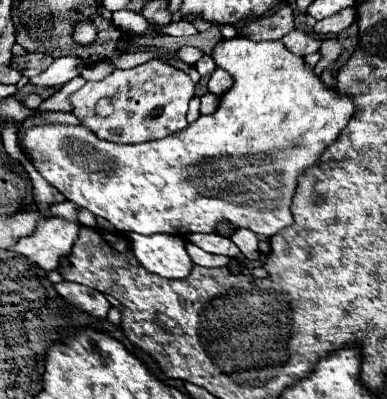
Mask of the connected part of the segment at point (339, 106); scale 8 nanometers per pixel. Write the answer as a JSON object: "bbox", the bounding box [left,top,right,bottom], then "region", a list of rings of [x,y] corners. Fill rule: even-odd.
{"bbox":[21,36,355,236],"region":[[[235,36],[231,40],[223,38],[215,44],[213,52],[211,52],[215,64],[223,70],[227,70],[233,76],[233,86],[231,90],[227,90],[227,94],[221,96],[219,108],[211,114],[211,116],[199,116],[193,124],[189,124],[185,130],[179,130],[177,134],[171,134],[169,138],[157,140],[157,142],[143,142],[143,144],[113,144],[113,142],[103,142],[99,140],[91,130],[87,130],[85,126],[35,126],[33,130],[27,130],[21,138],[21,148],[29,154],[33,166],[41,172],[41,176],[45,176],[45,180],[55,186],[69,202],[75,202],[77,206],[87,208],[89,212],[93,212],[95,216],[101,216],[105,220],[109,220],[119,232],[139,232],[139,234],[177,234],[177,236],[187,236],[193,232],[217,232],[219,224],[227,222],[235,228],[247,228],[255,234],[261,236],[273,236],[279,230],[291,226],[293,216],[291,216],[291,200],[295,196],[295,188],[297,188],[297,178],[305,174],[305,170],[313,164],[319,162],[321,154],[333,146],[337,142],[337,138],[341,136],[343,128],[351,122],[353,114],[355,114],[355,98],[343,92],[337,92],[335,88],[329,88],[323,84],[323,80],[305,64],[305,60],[293,52],[289,52],[281,40],[273,40],[273,42],[251,42],[243,36]],[[225,156],[233,156],[233,158],[247,158],[247,156],[257,156],[261,158],[261,166],[257,172],[253,172],[251,168],[237,168],[235,170],[235,178],[233,180],[211,180],[211,158],[225,158]]]}

